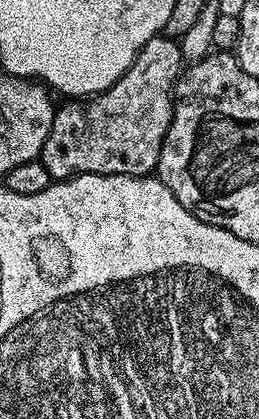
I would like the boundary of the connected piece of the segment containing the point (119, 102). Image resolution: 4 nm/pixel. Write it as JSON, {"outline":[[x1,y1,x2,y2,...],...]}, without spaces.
{"outline":[[160,34,139,51,133,66,109,91,60,103,41,157,52,181,70,180,82,172,152,175,159,167,163,139,175,113,175,85,184,68,179,40]]}

